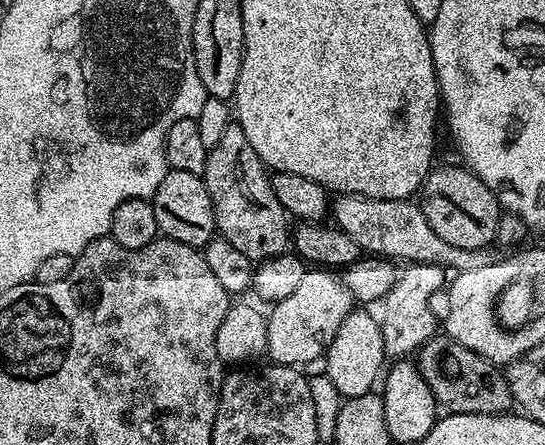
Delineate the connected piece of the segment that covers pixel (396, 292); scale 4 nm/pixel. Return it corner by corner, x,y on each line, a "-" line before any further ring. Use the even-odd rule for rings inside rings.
410,263
399,272
394,280
392,291
382,298
380,308
380,324
383,333
383,345
386,357
390,359
402,359
407,355
417,354
422,344
429,337
435,336
440,321
434,318
434,309
430,306
430,300
443,292
448,281
447,270
440,265
420,265
-
406,269
406,270
405,270
-
443,284
443,285
442,285

